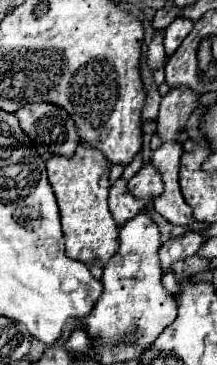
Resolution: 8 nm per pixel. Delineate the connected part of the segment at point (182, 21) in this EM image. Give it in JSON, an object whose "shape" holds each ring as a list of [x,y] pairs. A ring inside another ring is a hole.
{"shape":[[[185,17],[175,19],[175,21],[165,29],[165,49],[167,49],[167,55],[169,55],[169,57],[177,51],[177,47],[179,47],[181,41],[189,35],[191,29],[193,29],[193,21],[191,21],[191,19],[185,19]]]}

